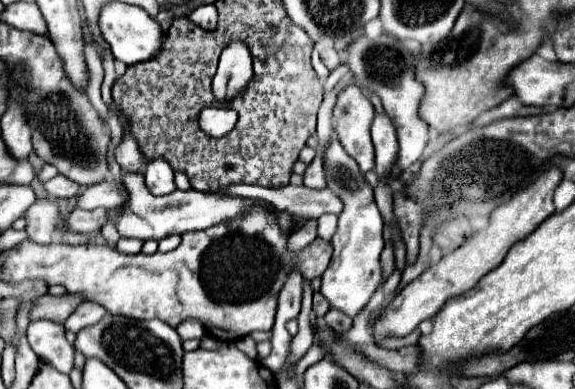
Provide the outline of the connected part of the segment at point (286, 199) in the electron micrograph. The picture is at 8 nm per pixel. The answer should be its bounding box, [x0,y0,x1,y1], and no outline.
[225,184,343,218]

